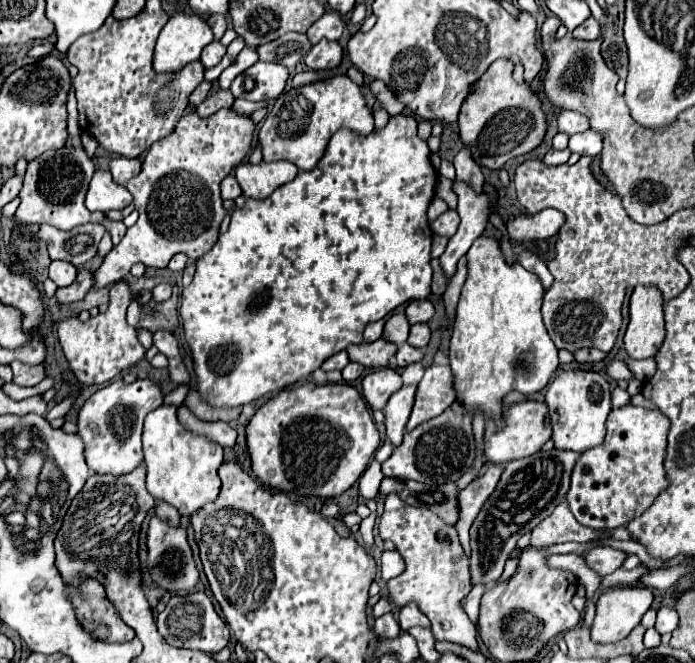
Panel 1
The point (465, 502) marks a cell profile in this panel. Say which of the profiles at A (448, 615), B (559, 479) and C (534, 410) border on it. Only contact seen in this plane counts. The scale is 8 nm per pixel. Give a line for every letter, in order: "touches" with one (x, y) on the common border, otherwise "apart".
A: touches (460, 541)
B: touches (479, 511)
C: touches (495, 463)

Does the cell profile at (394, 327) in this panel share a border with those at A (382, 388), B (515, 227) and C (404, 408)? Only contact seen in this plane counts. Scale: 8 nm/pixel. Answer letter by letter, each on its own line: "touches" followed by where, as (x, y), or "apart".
A: apart
B: apart
C: apart

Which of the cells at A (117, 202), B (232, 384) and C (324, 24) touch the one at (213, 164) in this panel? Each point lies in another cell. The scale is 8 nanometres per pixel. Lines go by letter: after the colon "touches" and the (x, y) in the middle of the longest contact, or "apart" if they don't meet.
A: touches (129, 192)
B: touches (208, 250)
C: apart

